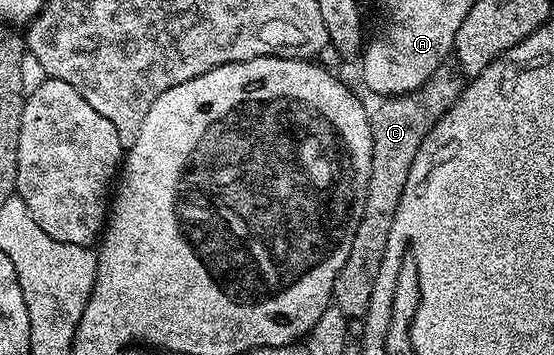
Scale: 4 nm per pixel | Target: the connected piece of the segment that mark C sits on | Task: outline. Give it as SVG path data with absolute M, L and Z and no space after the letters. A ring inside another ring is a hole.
M444 64L413 92L393 94L382 99L376 110L370 111L373 160L369 172L369 188L365 196L365 208L361 212L361 224L353 232L353 244L349 244L349 256L333 280L331 301L346 318L363 318L369 300L373 300L373 288L384 273L383 261L389 258L389 228L393 228L393 216L397 204L401 204L401 192L405 192L405 180L409 180L409 168L413 168L413 156L421 148L421 140L429 136L433 124L453 108L461 96L465 78L454 65Z

